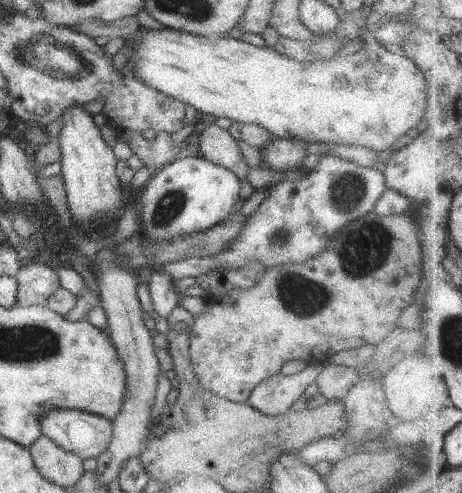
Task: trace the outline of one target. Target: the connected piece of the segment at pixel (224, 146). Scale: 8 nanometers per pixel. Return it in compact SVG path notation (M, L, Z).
M212 123L203 128L197 145L203 159L228 169L239 178L238 199L245 200L253 191L245 180L245 172L249 167L229 132Z

